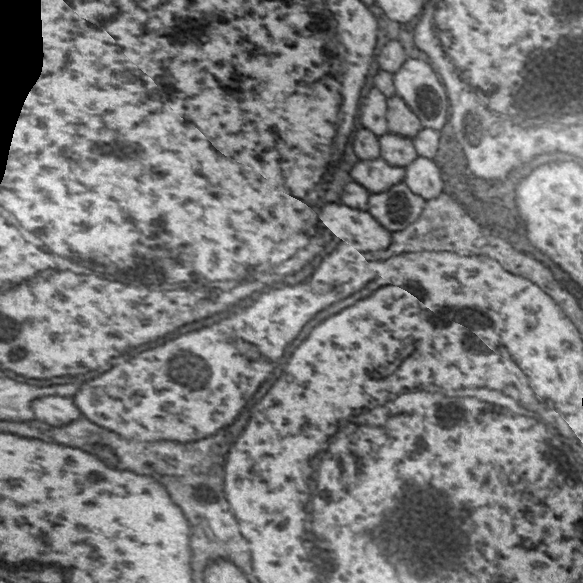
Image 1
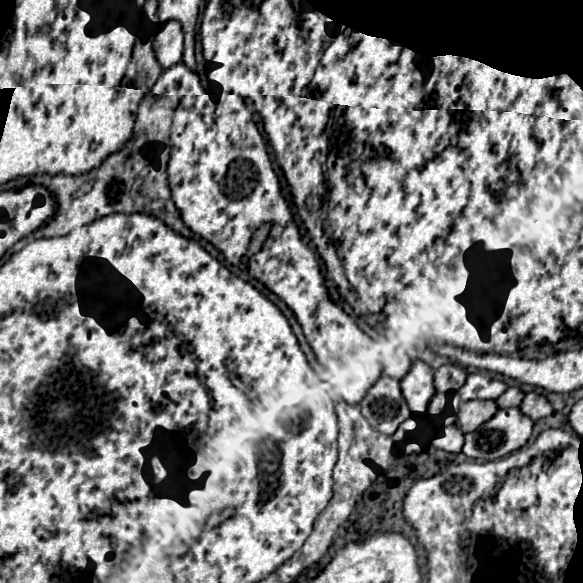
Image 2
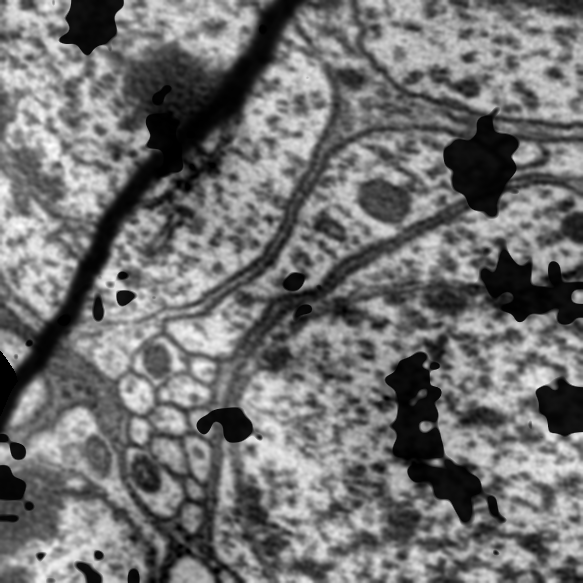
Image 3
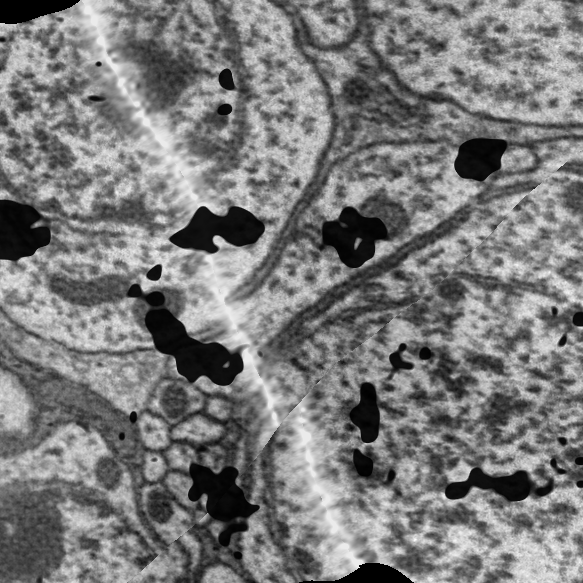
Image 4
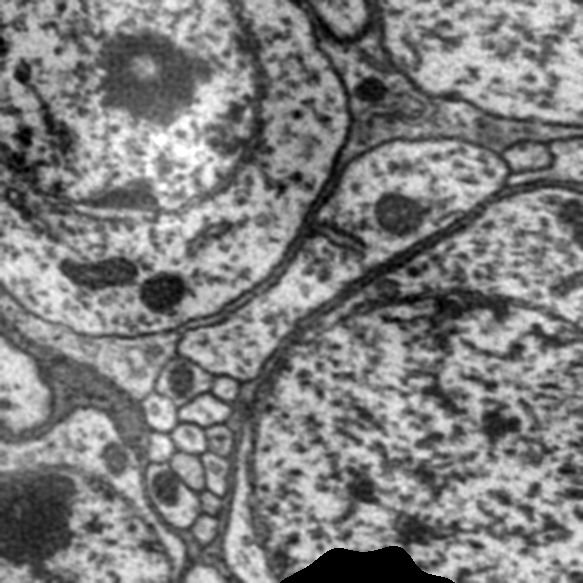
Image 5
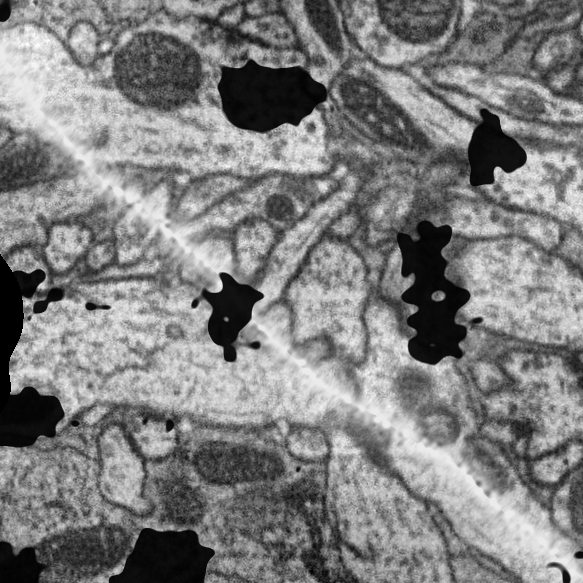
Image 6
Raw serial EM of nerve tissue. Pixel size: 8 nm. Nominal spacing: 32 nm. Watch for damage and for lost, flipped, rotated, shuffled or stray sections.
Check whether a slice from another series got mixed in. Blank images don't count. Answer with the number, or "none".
6

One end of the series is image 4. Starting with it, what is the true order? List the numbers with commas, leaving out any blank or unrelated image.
4, 5, 2, 1, 3

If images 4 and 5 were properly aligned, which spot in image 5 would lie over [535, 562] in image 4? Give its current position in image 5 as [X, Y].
[528, 579]

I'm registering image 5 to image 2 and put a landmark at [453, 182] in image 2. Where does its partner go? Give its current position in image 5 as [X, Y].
[427, 424]

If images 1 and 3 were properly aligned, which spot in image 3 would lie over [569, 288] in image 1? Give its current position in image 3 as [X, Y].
[24, 331]

